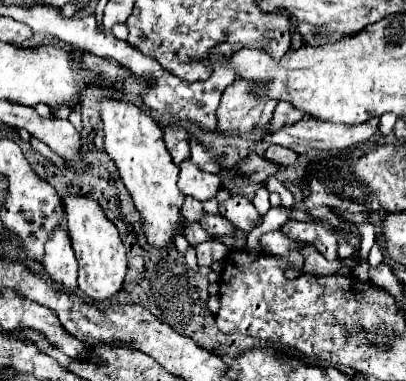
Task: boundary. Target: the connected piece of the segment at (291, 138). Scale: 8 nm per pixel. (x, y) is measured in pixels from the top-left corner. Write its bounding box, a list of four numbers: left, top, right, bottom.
[252,117,378,153]

